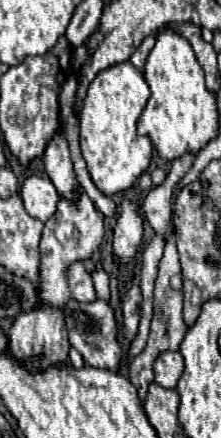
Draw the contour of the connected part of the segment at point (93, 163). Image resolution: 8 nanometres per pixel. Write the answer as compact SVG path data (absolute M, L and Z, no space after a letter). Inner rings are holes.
M129 60L99 72L87 90L87 98L79 116L83 158L95 186L107 196L131 188L137 178L149 168L153 144L147 136L137 136L135 128L147 100L149 86L143 74Z

